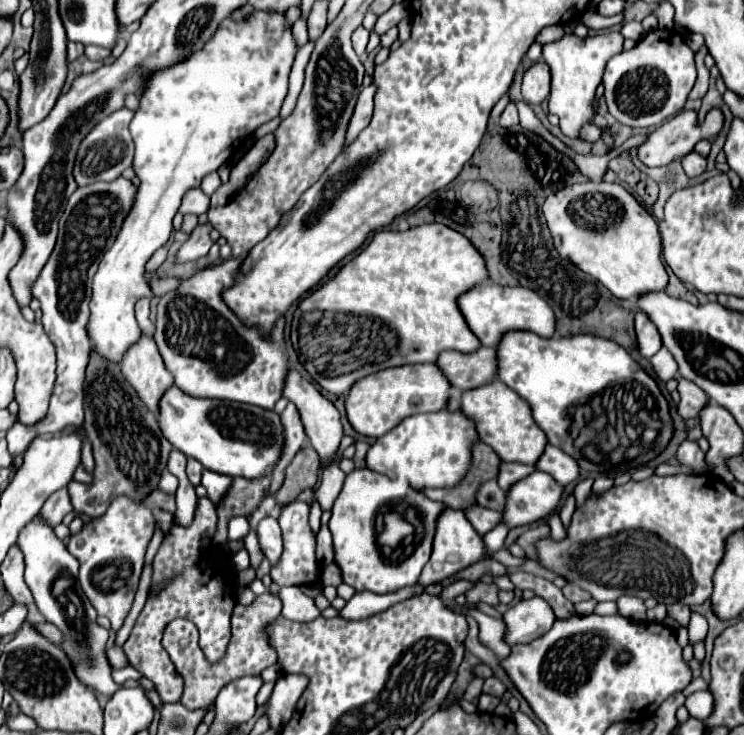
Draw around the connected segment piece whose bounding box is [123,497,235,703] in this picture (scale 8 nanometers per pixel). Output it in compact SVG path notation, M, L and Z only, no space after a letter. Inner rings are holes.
M199 497L191 525L181 527L173 521L169 533L163 537L163 543L153 559L151 585L165 583L165 587L159 593L151 593L147 597L147 603L129 639L123 643L123 651L129 657L129 663L155 683L161 701L173 703L179 701L183 695L183 677L175 671L173 661L161 645L161 635L169 621L183 617L195 623L195 627L199 629L199 647L209 663L219 663L227 653L227 645L231 639L231 615L235 607L235 583L231 581L229 571L217 571L217 567L233 567L231 561L227 559L225 565L223 559L215 557L211 547L203 547L203 539L213 539L215 531L217 513L207 497ZM211 567L215 569L217 581L211 581Z

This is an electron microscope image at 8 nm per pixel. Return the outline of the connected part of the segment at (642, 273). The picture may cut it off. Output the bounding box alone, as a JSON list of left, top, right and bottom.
[543,181,669,299]

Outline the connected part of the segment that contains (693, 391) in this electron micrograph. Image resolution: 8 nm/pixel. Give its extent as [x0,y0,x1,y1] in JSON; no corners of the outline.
[679,379,709,419]

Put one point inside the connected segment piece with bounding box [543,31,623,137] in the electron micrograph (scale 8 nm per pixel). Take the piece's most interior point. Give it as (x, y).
(576, 64)

